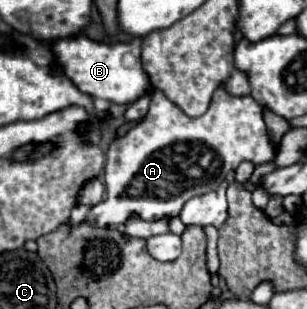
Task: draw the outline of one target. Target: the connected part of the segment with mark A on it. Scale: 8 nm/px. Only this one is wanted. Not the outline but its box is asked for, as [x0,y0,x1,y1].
[86,86,274,226]

